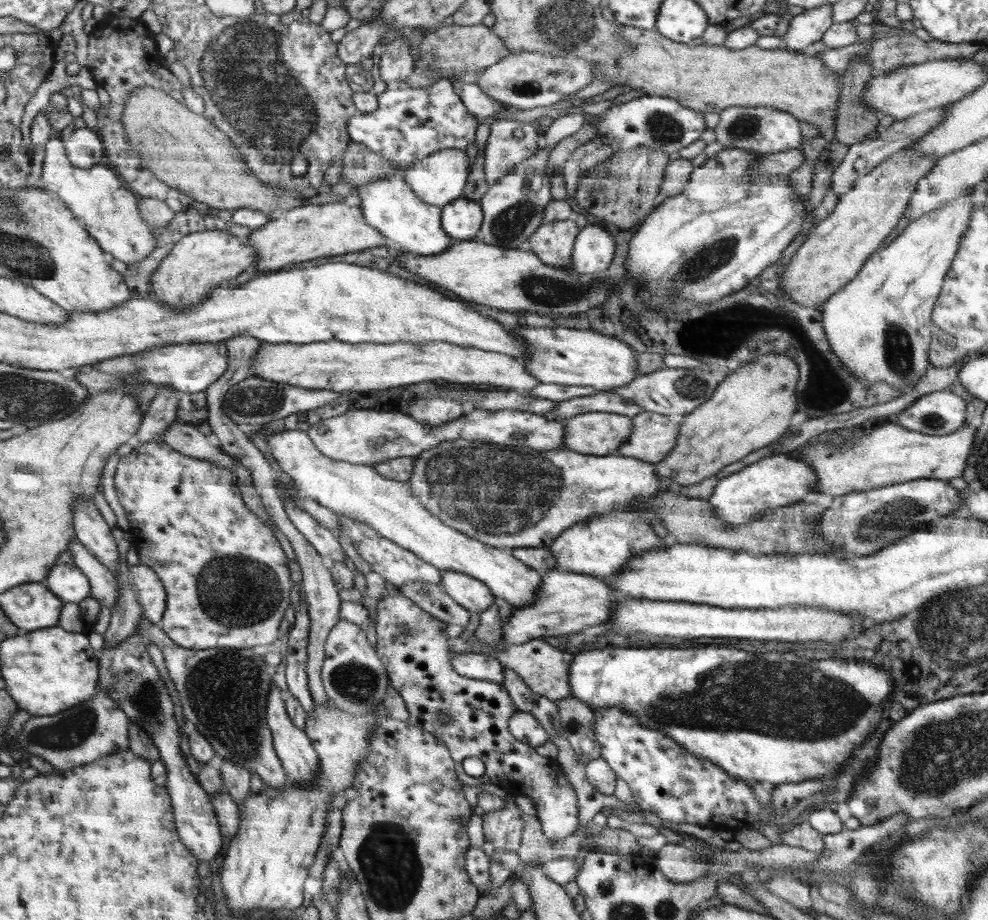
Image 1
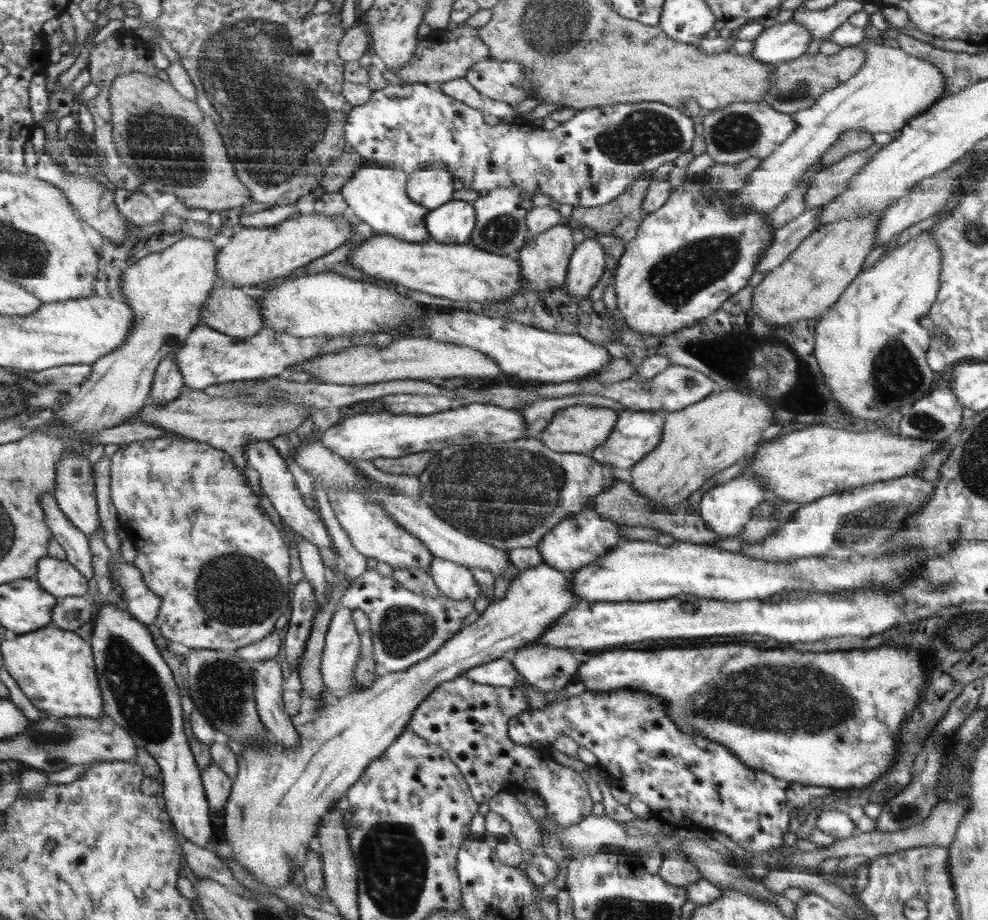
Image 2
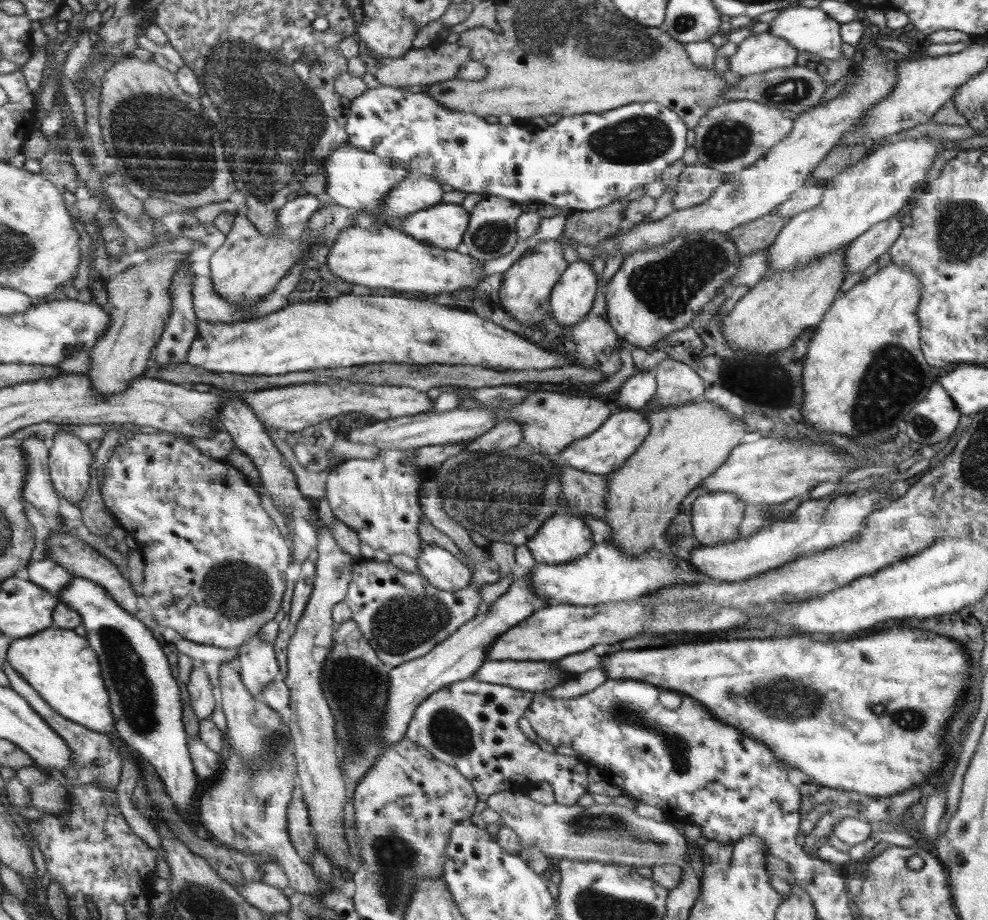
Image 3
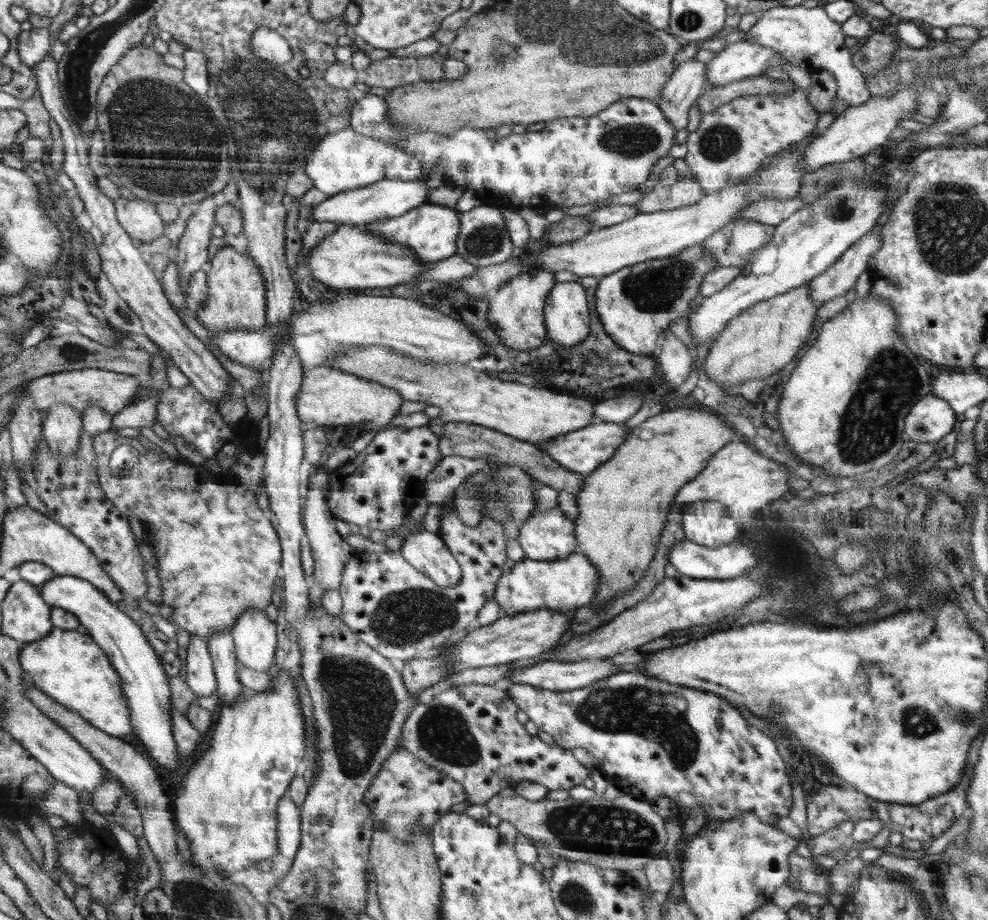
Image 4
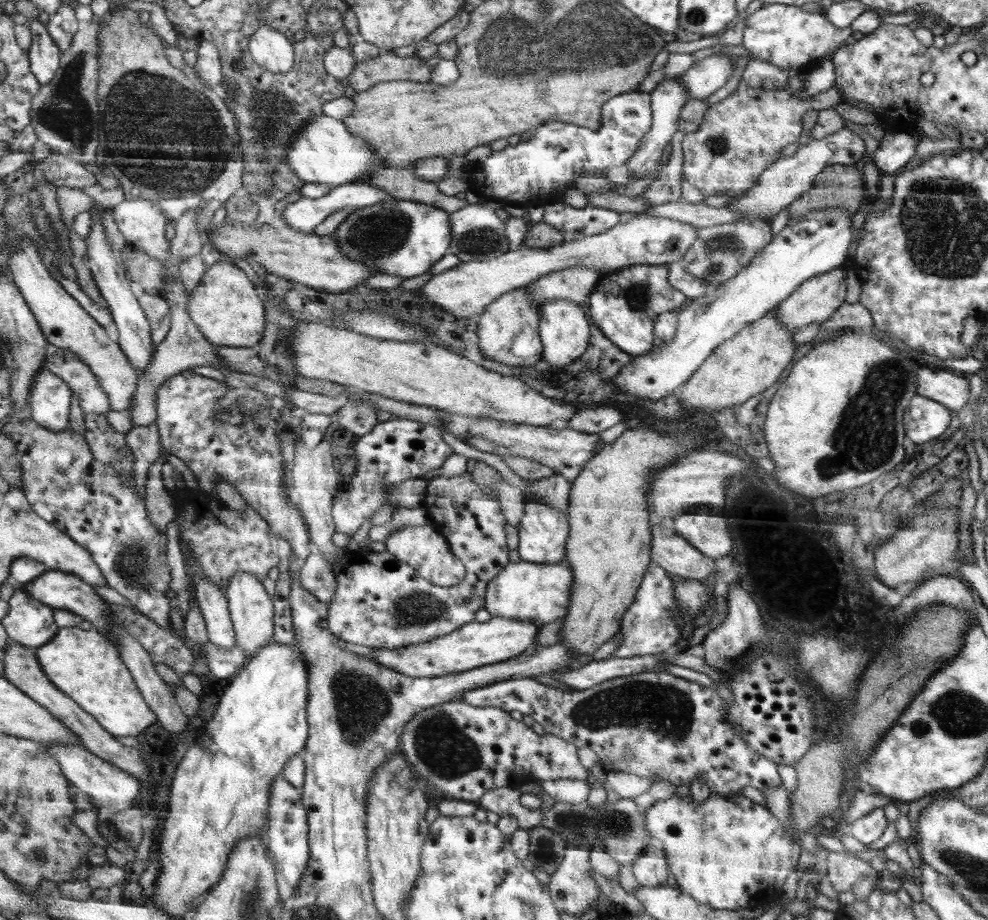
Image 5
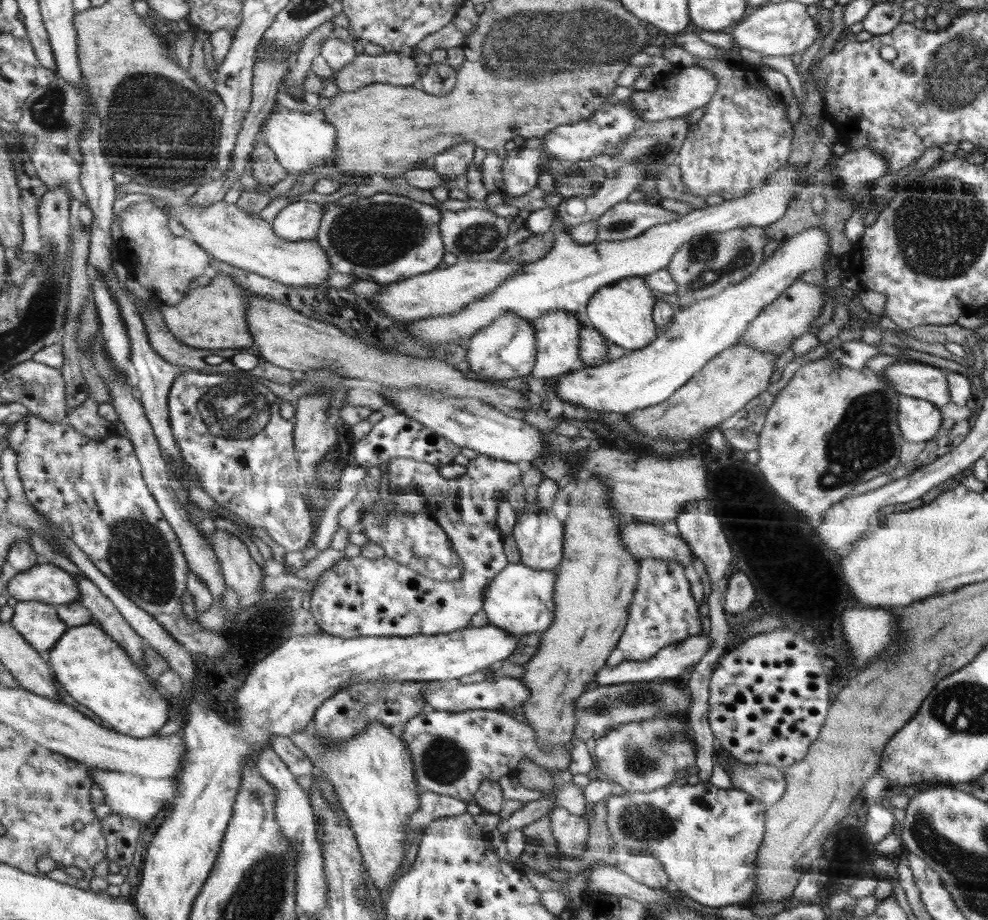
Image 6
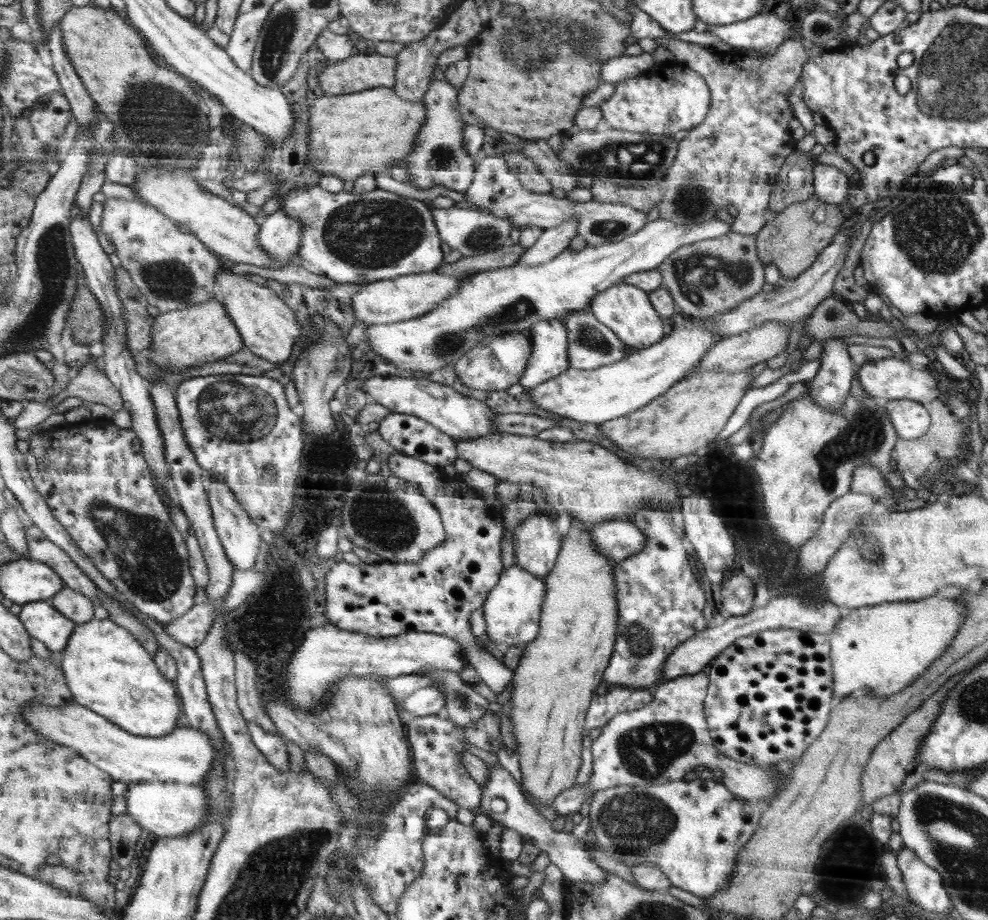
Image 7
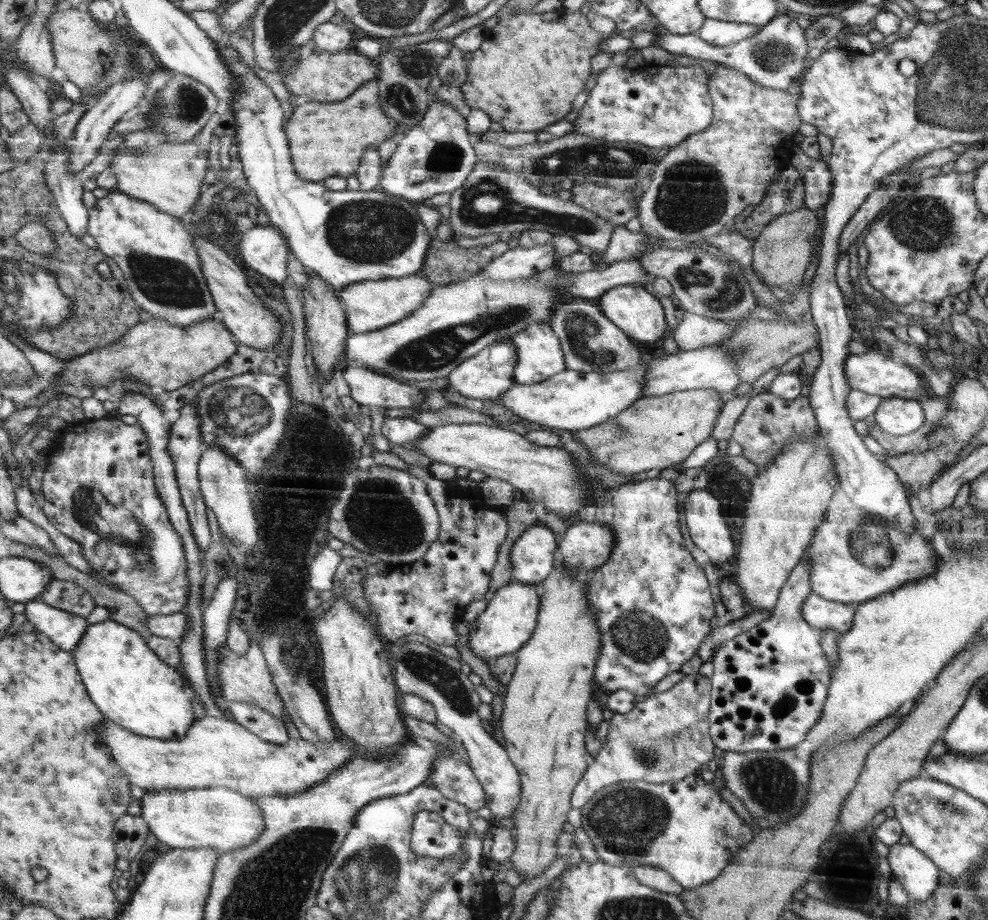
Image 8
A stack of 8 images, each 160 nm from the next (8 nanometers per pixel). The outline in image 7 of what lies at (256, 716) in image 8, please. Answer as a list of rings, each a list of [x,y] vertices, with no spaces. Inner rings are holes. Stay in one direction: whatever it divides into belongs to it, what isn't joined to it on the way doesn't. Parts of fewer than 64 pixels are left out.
[[[247,722],[249,732],[256,748],[273,764],[280,772],[290,770],[289,757],[286,745],[278,738],[278,733],[268,732],[258,724]]]

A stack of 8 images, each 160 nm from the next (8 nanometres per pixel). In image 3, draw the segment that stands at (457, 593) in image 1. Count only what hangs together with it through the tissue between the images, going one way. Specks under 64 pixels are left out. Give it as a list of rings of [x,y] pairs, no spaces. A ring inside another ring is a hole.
[[[434,543],[421,546],[418,571],[434,586],[446,591],[462,591],[473,582],[473,573],[455,555]]]

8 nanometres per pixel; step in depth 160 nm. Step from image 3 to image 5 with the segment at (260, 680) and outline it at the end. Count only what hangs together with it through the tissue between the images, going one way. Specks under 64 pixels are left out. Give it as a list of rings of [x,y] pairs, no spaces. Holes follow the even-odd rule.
[[[236,572],[236,576],[230,580],[228,590],[226,590],[227,602],[230,616],[233,621],[234,632],[237,636],[237,647],[246,656],[256,654],[264,644],[268,646],[268,640],[274,630],[274,612],[272,612],[272,600],[268,592],[264,590],[261,582],[252,573]]]

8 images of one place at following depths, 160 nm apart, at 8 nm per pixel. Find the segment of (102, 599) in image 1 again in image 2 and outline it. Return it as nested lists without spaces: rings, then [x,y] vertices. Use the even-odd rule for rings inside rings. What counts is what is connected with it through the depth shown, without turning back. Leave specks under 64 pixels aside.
[[[50,493],[41,496],[41,507],[45,511],[45,520],[54,533],[56,542],[66,552],[66,560],[90,581],[94,577],[94,570],[88,537],[68,520]]]

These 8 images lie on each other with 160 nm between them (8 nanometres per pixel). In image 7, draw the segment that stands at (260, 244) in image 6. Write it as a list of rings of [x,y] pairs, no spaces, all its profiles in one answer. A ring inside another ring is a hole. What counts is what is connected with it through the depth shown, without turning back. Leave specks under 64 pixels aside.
[[[150,168],[138,173],[140,178],[130,186],[140,200],[165,213],[170,220],[174,220],[174,223],[183,224],[190,232],[194,232],[194,236],[198,236],[198,240],[206,244],[206,248],[217,252],[220,259],[227,258],[234,263],[254,264],[254,266],[274,268],[274,270],[283,269],[288,265],[300,266],[299,254],[295,254],[293,258],[286,261],[269,256],[258,243],[261,224],[242,210],[238,204],[200,187],[196,182],[196,178],[199,177],[197,171],[198,169],[166,172],[160,168]]]

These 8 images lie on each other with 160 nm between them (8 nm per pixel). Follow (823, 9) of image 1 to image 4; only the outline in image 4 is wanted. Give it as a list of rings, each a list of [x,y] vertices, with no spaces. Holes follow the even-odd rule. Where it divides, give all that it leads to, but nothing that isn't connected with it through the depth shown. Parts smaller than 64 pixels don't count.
[[[745,39],[724,47],[714,55],[714,58],[712,58],[710,62],[707,62],[705,80],[708,80],[713,87],[722,87],[733,83],[736,80],[760,75],[766,72],[770,67],[778,67],[779,69],[786,71],[789,74],[789,78],[793,80],[793,83],[799,89],[810,89],[812,80],[810,79],[809,70],[792,66],[792,64],[786,62],[777,52],[775,52],[775,50],[764,48],[757,42],[750,42]]]

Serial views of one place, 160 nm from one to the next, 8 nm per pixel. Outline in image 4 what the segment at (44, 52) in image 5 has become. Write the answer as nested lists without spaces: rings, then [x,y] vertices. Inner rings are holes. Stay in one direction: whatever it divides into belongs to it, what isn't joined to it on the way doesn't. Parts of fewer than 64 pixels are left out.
[[[50,52],[34,65],[34,72],[37,77],[37,86],[40,91],[44,108],[48,110],[62,132],[64,142],[64,163],[62,168],[66,176],[72,179],[78,196],[84,202],[86,214],[92,220],[92,228],[89,234],[92,236],[94,245],[97,246],[101,258],[101,270],[108,277],[114,286],[114,290],[122,300],[136,314],[142,326],[144,334],[158,346],[167,352],[170,359],[178,366],[181,372],[188,377],[188,380],[199,393],[202,393],[206,400],[211,400],[215,407],[226,397],[229,397],[229,385],[232,382],[230,374],[222,367],[222,364],[211,353],[208,346],[204,345],[184,324],[180,316],[174,311],[169,300],[162,293],[163,287],[158,278],[154,275],[151,265],[143,258],[135,243],[122,229],[115,215],[115,204],[99,190],[96,184],[97,176],[90,171],[89,147],[85,142],[78,125],[72,123],[68,109],[62,99],[62,92],[59,88],[59,76],[57,75],[57,62]]]

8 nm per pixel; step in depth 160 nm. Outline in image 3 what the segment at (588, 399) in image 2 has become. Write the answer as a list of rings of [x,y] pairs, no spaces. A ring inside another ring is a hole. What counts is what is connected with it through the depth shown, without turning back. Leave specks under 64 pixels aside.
[[[517,420],[498,422],[494,428],[484,435],[469,442],[467,450],[470,452],[484,452],[485,450],[506,450],[523,443],[521,424]]]

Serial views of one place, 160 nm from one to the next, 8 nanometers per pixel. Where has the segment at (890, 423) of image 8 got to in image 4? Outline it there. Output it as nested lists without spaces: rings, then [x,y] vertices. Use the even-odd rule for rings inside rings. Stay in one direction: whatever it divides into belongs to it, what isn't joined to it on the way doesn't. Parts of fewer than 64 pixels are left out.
[[[930,392],[906,415],[906,434],[914,443],[936,443],[955,428],[956,415],[946,400]]]

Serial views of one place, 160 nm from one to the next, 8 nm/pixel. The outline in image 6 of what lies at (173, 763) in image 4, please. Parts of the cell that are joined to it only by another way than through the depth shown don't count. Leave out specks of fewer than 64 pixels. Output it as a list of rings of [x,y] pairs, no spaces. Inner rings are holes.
[[[49,562],[36,564],[28,572],[17,572],[8,582],[6,595],[17,601],[34,600],[56,606],[80,602],[77,578]]]

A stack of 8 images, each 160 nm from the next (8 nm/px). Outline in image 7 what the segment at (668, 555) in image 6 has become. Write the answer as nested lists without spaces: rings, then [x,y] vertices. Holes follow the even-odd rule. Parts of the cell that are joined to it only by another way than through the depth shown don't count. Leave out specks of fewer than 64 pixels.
[[[616,518],[588,528],[595,547],[609,560],[622,562],[645,547],[645,533],[626,518]]]

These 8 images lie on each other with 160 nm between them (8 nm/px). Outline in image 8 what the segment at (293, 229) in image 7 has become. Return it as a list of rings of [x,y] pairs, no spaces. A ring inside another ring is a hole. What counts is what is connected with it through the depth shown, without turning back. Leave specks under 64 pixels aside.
[[[270,222],[267,226],[256,226],[242,236],[240,256],[245,266],[255,270],[272,282],[282,284],[286,274],[290,244],[286,237]]]

